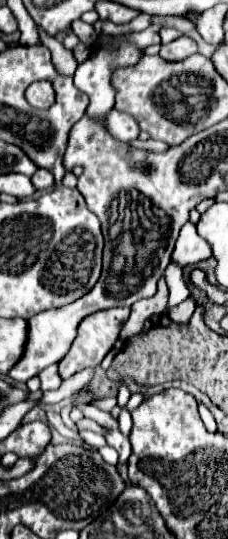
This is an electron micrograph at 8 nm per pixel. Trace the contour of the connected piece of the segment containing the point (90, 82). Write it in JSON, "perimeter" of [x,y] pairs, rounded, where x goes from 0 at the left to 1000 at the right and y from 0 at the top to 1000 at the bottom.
{"perimeter":[[[531,78],[504,93],[408,93],[399,104],[338,122],[320,148],[329,160],[390,178],[390,197],[373,204],[382,219],[434,223],[504,197],[487,137],[504,126],[575,122],[601,111],[610,93],[566,78]]]}

